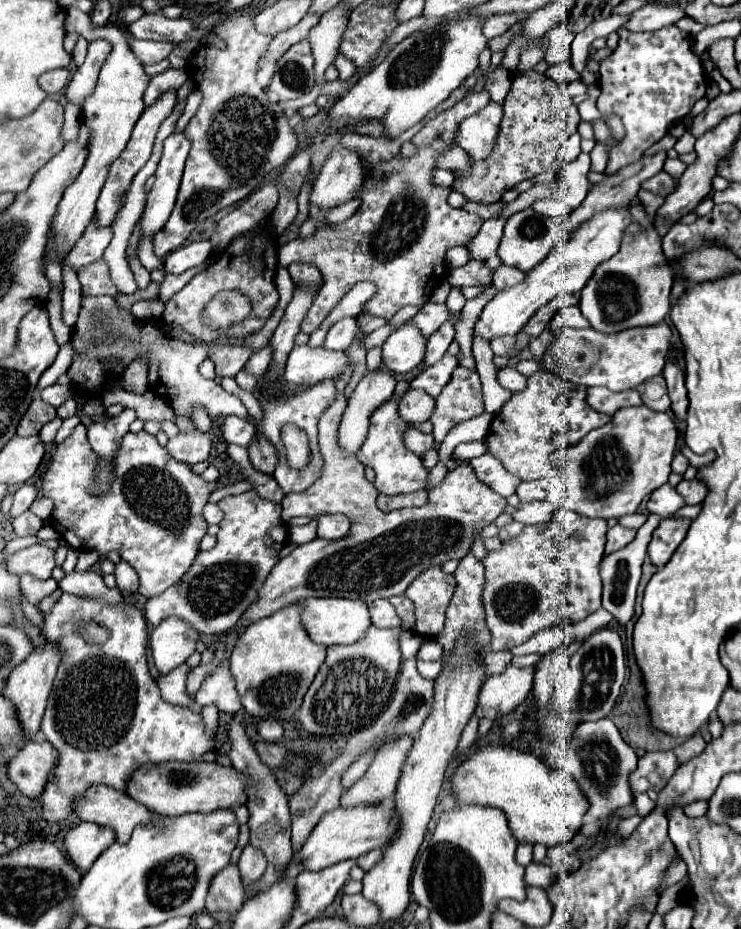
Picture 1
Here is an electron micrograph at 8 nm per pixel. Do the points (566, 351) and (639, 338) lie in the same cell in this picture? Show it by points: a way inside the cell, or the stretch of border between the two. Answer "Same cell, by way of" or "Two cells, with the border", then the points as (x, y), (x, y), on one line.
Same cell, by way of (602, 345)

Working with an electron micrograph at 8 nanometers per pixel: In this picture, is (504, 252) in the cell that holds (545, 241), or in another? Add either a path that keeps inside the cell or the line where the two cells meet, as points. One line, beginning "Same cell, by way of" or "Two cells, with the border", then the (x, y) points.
Same cell, by way of (527, 248)

